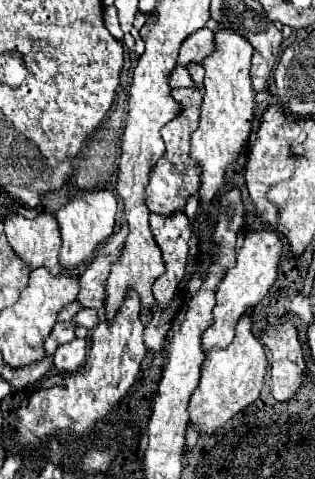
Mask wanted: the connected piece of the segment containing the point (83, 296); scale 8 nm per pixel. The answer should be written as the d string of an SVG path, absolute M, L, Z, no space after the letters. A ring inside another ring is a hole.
M120 252L98 254L86 268L86 272L80 276L80 292L76 296L76 302L80 302L82 308L96 308L96 310L104 308L108 272L118 254Z

